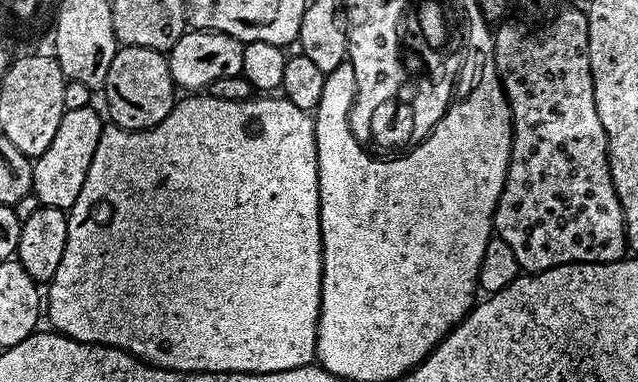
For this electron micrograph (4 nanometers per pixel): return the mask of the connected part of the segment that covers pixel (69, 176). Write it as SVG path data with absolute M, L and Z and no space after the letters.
M88 105L66 110L45 150L32 159L33 188L31 194L32 197L38 198L36 201L40 205L68 212L75 204L79 196L79 188L83 188L87 168L91 168L91 160L95 156L95 148L99 144L103 129L101 118L93 109L92 105Z

